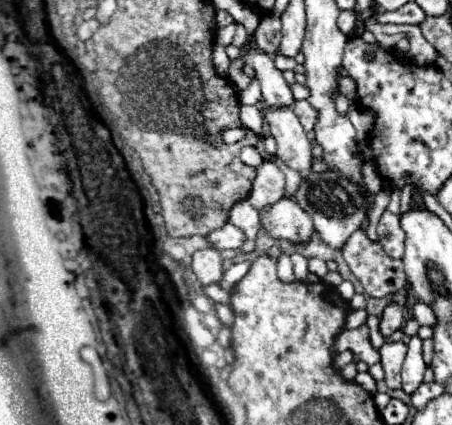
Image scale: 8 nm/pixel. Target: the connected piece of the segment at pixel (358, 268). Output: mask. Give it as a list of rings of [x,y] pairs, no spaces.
[[[362,229],[352,233],[342,255],[370,297],[386,299],[404,287],[406,275],[402,261],[388,257],[382,245],[370,241]]]

